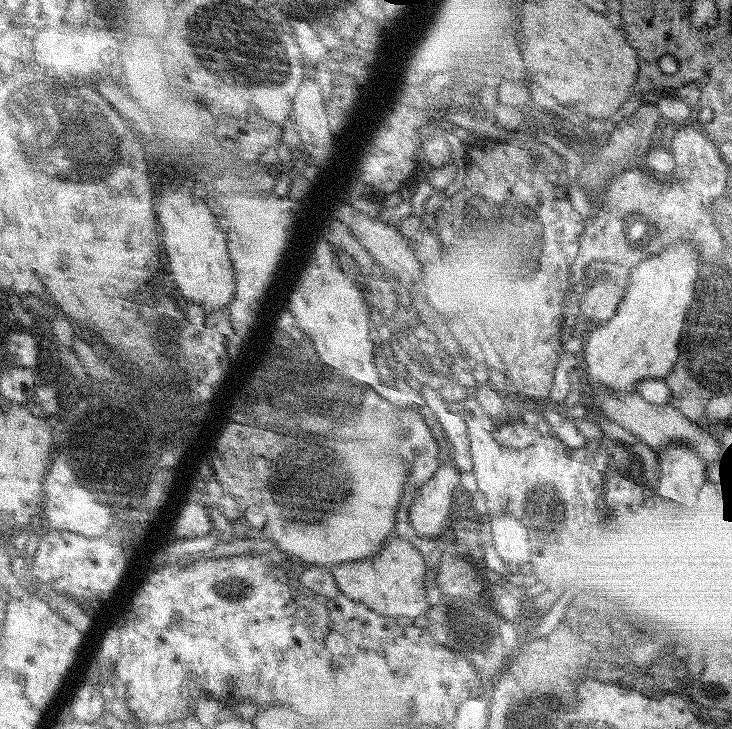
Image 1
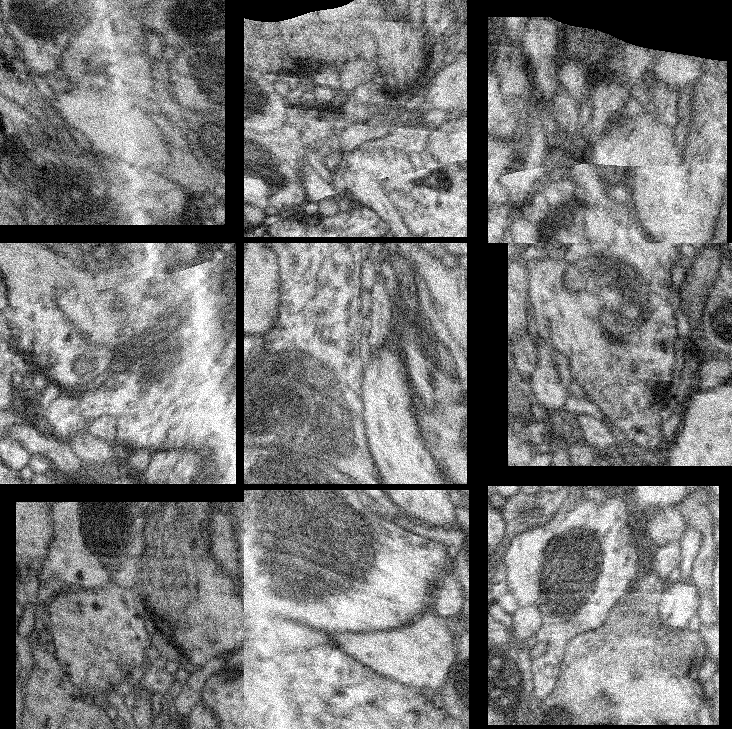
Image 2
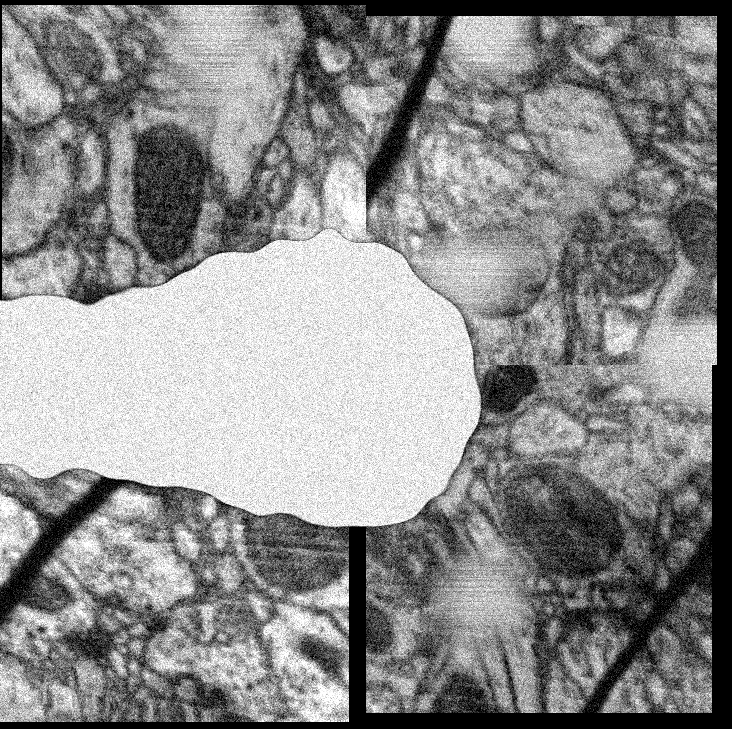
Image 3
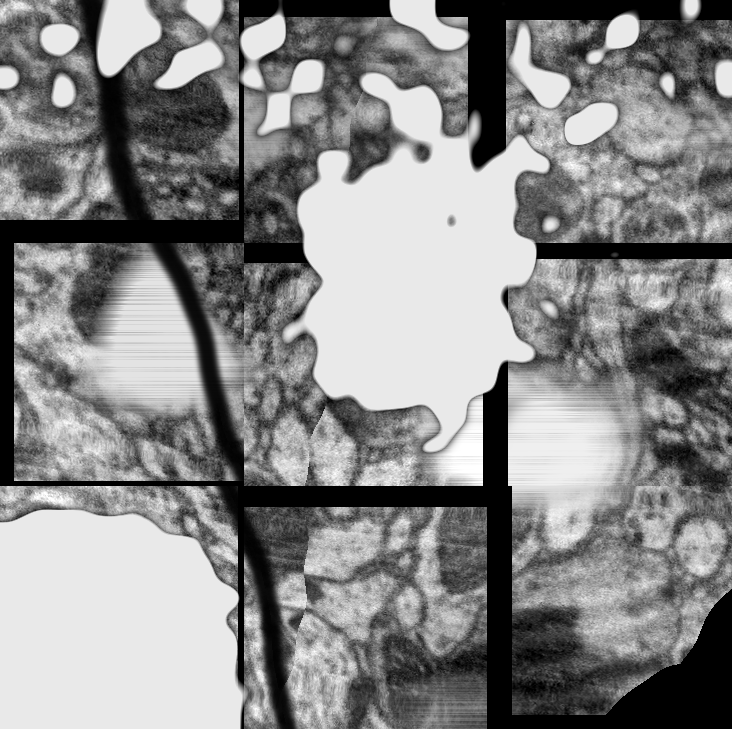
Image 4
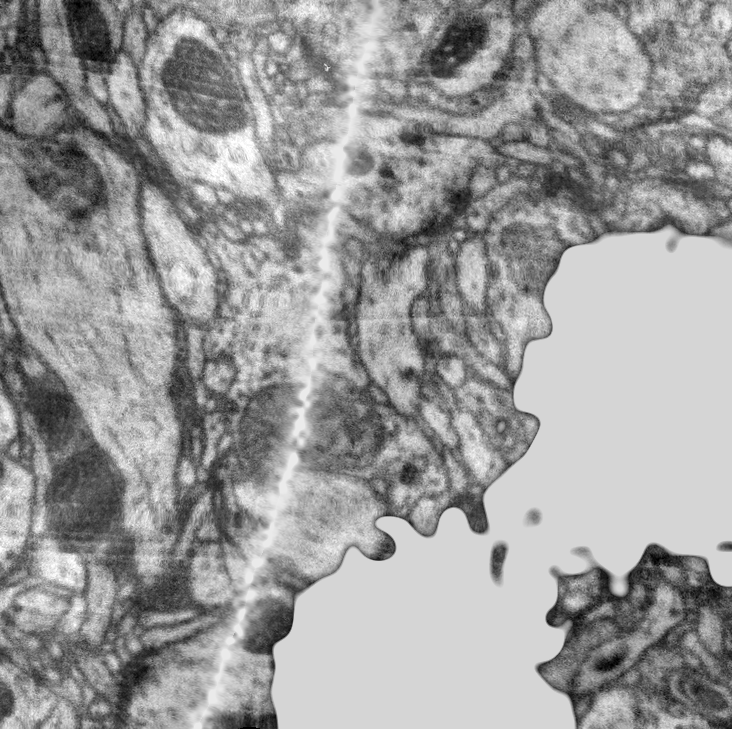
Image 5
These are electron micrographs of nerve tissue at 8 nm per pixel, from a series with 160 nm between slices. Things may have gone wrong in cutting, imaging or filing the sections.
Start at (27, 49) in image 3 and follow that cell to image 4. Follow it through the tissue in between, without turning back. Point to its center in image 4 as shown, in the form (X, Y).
(296, 460)

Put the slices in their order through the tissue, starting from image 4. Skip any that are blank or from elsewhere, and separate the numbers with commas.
4, 3, 2, 1, 5

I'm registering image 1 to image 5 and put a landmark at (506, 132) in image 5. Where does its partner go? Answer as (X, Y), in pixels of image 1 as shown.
(471, 114)

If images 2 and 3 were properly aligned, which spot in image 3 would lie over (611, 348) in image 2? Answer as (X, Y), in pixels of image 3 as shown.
(507, 340)

